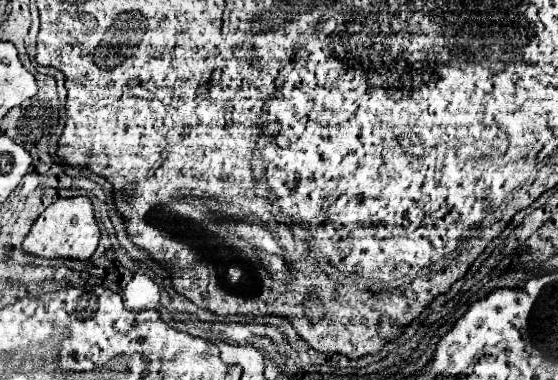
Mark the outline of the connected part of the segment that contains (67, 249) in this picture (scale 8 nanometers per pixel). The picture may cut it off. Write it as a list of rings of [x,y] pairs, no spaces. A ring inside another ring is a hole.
[[[85,196],[59,198],[49,208],[45,208],[45,212],[35,220],[29,236],[23,240],[23,250],[33,256],[47,256],[47,258],[63,256],[63,258],[85,260],[91,258],[93,252],[97,250],[99,238],[101,230],[93,214],[91,200]]]

